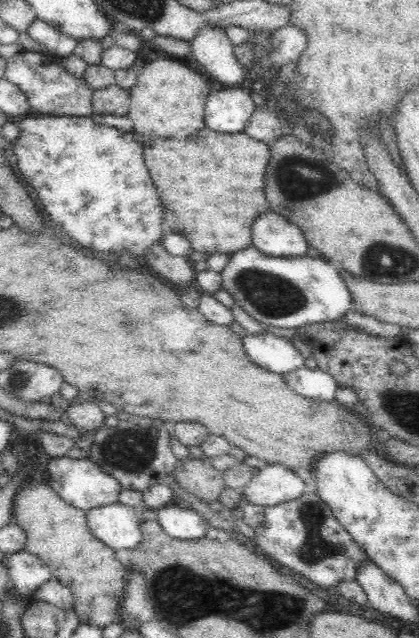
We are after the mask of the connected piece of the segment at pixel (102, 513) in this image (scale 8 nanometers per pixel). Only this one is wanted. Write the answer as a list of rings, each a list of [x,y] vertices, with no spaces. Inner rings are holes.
[[[119,502],[86,511],[89,530],[103,544],[123,555],[141,542],[138,508]]]

